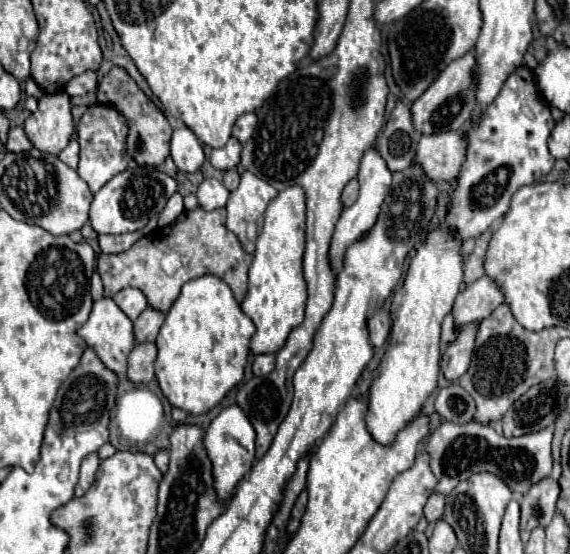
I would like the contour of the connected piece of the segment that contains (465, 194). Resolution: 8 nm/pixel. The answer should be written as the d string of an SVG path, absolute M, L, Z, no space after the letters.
M526 66L516 68L510 78L504 82L498 98L482 112L476 128L470 132L470 142L468 142L468 158L460 170L458 178L458 190L454 192L452 208L450 214L446 216L446 224L456 228L460 238L474 238L480 236L484 230L488 230L492 224L500 220L510 208L510 198L512 194L528 184L538 182L546 174L552 172L554 166L554 156L548 152L546 140L554 128L554 118L550 114L550 106L538 98L538 86L534 80L534 72Z

